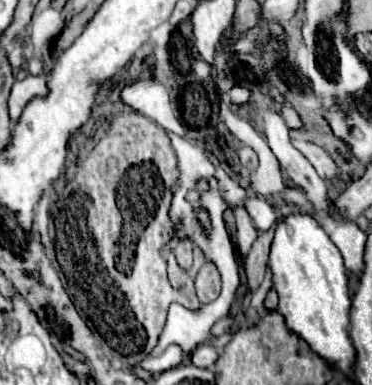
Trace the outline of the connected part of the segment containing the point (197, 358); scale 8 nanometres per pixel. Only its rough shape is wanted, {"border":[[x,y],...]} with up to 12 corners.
{"border":[[209,343],[191,353],[195,367],[211,367],[219,353]]}

